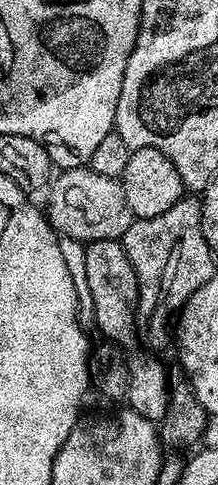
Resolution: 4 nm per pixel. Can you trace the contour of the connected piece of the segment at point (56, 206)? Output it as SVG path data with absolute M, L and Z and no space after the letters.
M88 166L68 168L59 171L49 185L50 197L44 203L44 211L50 224L59 237L67 236L73 240L89 242L98 239L112 239L121 241L128 230L128 226L135 220L132 210L128 210L128 198L124 198L124 190L118 180L104 178L104 174L96 174Z

